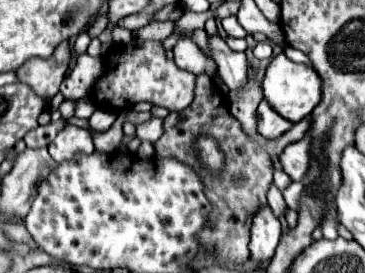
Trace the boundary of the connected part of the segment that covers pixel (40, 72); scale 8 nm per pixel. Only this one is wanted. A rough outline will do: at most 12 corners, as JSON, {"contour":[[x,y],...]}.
{"contour":[[62,42],[46,60],[30,58],[16,70],[40,98],[60,90],[70,46]]}

